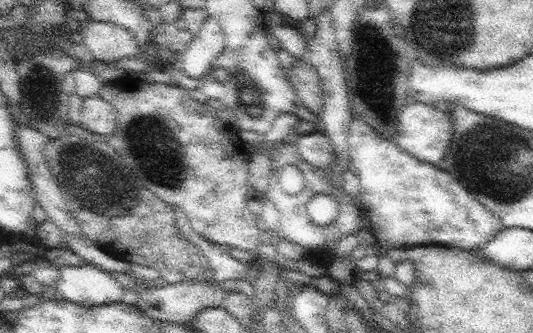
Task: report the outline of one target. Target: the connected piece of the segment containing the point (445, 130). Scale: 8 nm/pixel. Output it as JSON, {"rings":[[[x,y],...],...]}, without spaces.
{"rings":[[[416,102],[405,105],[405,108],[400,110],[397,121],[396,130],[398,131],[396,132],[395,143],[401,150],[434,165],[443,160],[454,133],[453,123],[448,111],[443,112],[438,107],[434,108],[432,105]]]}

